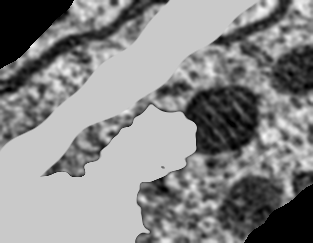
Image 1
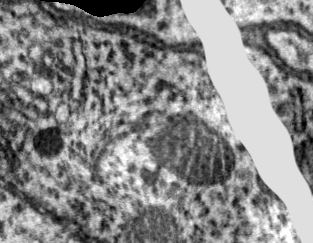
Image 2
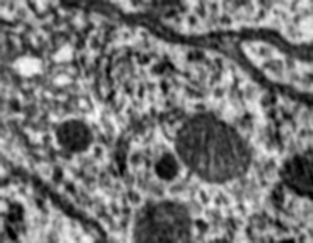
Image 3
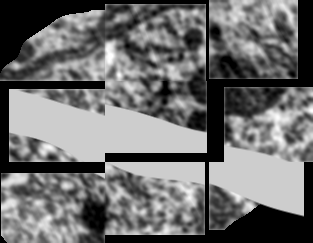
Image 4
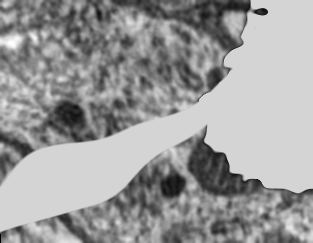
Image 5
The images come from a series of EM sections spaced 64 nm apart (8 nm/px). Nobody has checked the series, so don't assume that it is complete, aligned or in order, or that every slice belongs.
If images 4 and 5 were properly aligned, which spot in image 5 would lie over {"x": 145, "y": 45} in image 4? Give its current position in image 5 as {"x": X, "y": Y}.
{"x": 169, "y": 43}

